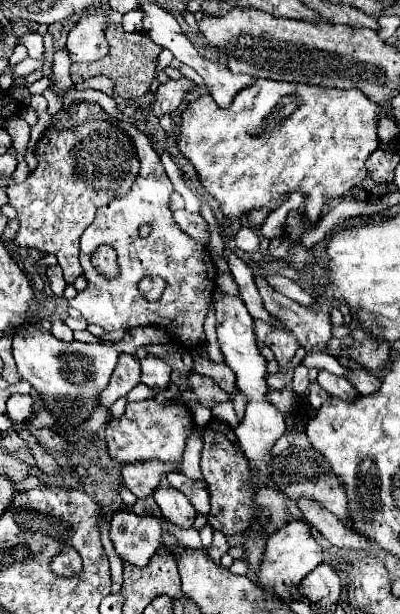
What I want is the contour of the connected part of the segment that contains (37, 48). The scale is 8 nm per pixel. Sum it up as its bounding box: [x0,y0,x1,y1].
[23,32,43,60]

